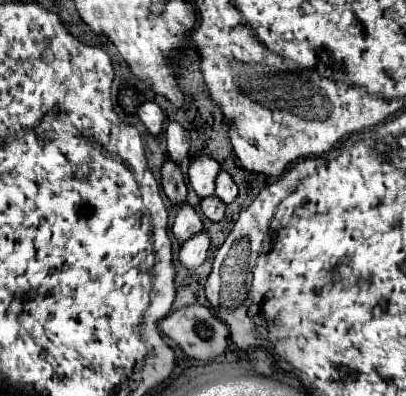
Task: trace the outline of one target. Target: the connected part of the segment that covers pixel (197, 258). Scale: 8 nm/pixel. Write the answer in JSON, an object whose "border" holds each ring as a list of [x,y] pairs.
{"border":[[[201,231],[199,235],[195,235],[187,243],[183,243],[183,247],[179,251],[181,265],[185,265],[187,269],[197,269],[205,261],[207,249],[209,249],[209,235]]]}

